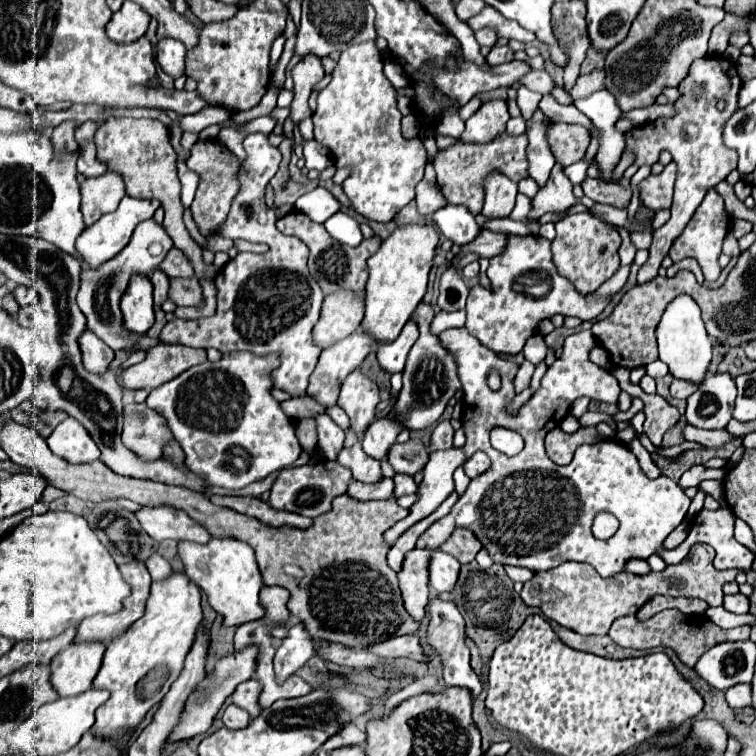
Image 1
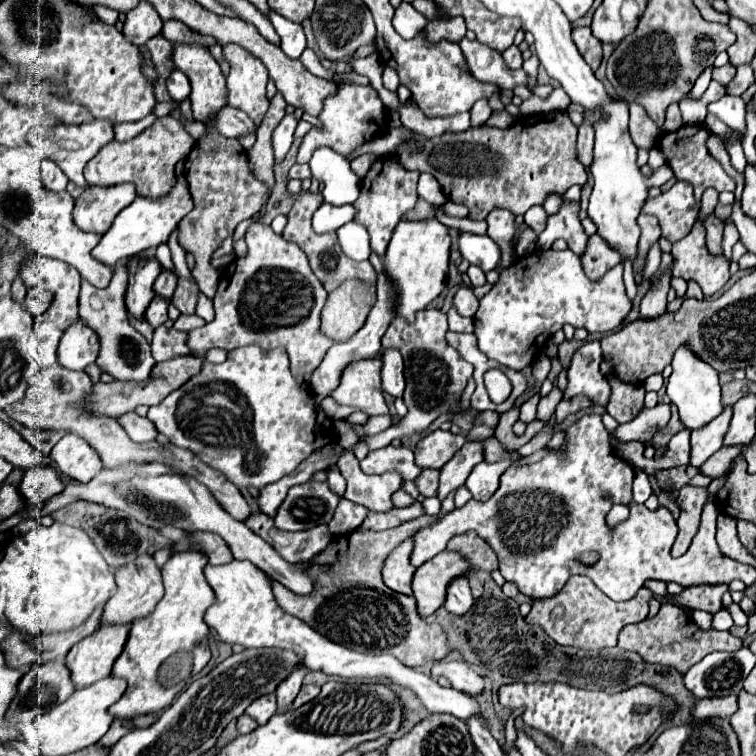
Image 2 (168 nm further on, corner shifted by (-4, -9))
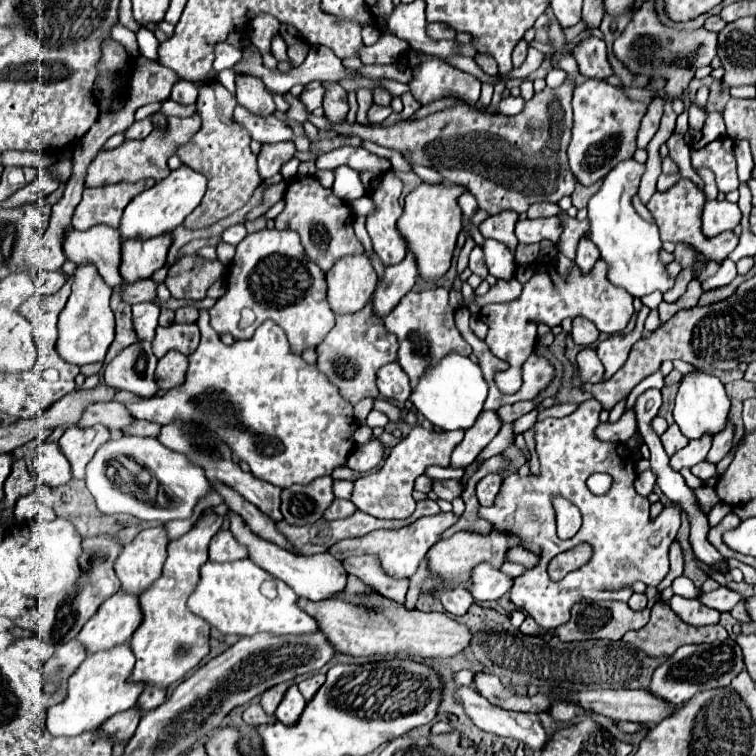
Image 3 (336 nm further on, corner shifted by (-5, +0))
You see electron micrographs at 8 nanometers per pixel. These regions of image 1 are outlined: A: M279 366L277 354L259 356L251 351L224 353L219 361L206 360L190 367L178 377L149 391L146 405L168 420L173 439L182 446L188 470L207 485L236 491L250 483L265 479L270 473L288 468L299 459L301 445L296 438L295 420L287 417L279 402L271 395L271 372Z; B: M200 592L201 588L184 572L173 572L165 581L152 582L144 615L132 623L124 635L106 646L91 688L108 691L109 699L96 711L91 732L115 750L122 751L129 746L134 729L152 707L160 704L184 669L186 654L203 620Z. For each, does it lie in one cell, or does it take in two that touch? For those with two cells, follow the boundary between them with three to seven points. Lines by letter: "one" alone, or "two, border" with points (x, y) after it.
A: one
B: one

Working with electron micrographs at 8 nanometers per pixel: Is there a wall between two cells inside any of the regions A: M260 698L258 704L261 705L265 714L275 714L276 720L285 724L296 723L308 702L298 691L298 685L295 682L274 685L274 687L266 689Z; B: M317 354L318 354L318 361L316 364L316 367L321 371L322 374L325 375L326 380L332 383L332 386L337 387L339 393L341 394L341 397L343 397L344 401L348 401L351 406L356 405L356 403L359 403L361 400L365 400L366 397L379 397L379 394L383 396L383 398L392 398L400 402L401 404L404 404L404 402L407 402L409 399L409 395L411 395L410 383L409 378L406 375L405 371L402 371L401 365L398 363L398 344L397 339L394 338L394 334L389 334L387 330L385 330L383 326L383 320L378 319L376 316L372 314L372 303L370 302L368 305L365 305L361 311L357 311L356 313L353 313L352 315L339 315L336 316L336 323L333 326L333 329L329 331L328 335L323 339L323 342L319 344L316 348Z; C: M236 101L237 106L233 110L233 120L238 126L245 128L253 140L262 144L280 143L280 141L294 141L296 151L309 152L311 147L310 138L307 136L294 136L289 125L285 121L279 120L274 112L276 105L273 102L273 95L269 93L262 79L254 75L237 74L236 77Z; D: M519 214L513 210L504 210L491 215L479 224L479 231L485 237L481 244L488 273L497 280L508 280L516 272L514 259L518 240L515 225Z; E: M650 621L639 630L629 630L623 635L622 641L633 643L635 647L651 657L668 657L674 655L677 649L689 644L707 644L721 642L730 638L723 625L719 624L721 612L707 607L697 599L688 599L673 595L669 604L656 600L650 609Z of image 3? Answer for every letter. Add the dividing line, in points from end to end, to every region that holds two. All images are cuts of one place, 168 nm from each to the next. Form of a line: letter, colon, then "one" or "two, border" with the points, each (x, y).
A: two, border (290, 682), (276, 706), (275, 713)
B: two, border (397, 360), (386, 362), (376, 371), (375, 381), (379, 393)
C: two, border (237, 104), (241, 104), (248, 110), (261, 116), (273, 114)
D: two, border (485, 238), (495, 238), (513, 254)
E: two, border (667, 604), (686, 622), (691, 624), (718, 623)

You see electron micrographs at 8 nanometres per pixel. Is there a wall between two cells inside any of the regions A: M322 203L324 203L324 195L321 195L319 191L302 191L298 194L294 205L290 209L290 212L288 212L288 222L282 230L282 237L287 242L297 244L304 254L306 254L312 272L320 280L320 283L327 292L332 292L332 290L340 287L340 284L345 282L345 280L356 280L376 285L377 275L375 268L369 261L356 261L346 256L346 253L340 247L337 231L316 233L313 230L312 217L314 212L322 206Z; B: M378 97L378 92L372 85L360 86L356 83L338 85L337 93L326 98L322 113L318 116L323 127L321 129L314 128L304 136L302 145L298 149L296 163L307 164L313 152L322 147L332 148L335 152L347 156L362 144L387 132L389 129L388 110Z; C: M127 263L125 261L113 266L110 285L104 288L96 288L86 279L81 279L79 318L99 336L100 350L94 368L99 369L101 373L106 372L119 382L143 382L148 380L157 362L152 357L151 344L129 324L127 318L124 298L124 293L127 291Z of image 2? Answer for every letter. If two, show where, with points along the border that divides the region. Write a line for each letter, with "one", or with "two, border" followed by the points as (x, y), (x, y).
A: one
B: one
C: one

